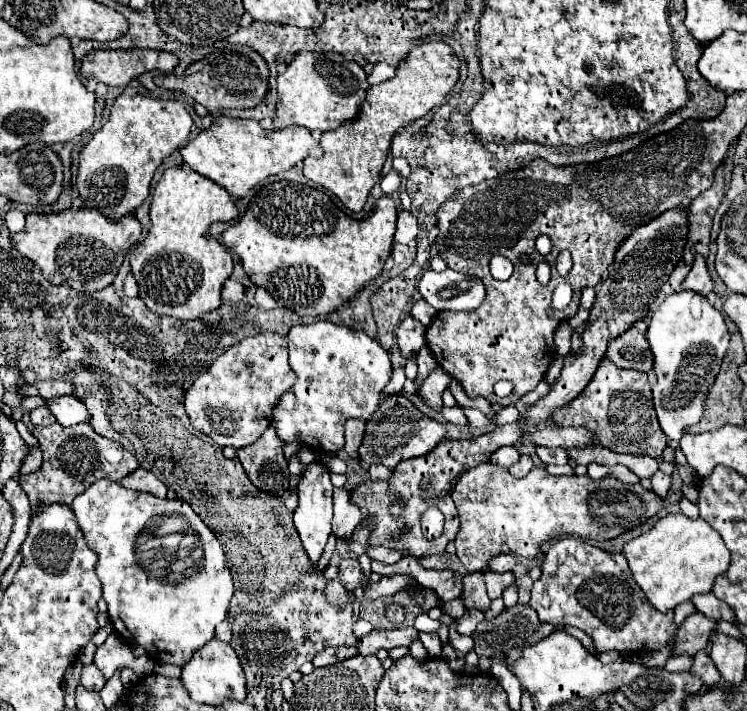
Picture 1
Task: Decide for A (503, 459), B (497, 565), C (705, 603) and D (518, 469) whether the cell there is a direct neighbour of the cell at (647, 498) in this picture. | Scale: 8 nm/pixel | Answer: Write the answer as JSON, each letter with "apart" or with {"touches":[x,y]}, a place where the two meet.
{"A":{"touches":[498,464]},"B":{"touches":[490,560]},"C":"apart","D":{"touches":[517,476]}}

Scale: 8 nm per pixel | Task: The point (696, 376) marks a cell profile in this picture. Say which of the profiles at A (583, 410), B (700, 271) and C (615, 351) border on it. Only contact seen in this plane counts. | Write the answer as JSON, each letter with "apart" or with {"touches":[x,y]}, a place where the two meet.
{"A":{"touches":[656,413]},"B":{"touches":[696,292]},"C":{"touches":[650,350]}}

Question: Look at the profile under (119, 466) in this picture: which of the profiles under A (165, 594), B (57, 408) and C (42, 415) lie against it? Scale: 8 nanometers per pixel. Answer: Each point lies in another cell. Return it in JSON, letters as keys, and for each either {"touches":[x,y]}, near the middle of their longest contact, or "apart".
{"A":{"touches":[91,484]},"B":{"touches":[70,425]},"C":{"touches":[44,425]}}

